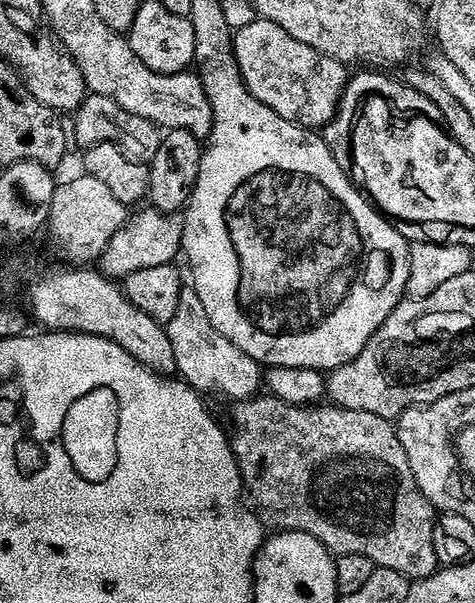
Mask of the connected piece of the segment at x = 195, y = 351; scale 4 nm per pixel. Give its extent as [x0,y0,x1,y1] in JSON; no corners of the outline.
[165,286,262,401]

